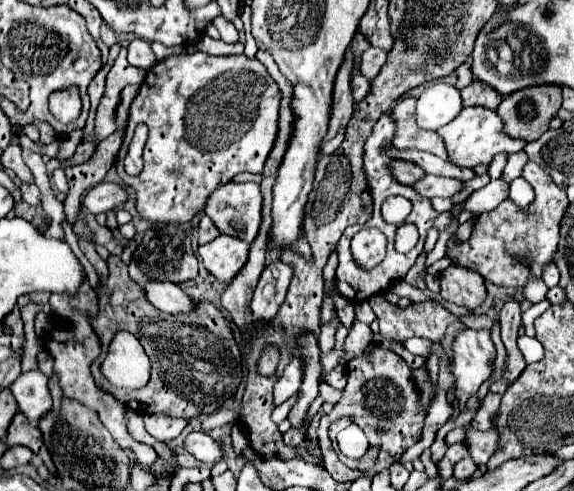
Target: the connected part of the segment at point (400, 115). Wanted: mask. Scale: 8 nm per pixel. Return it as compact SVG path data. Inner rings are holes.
M402 96L392 108L392 116L396 122L394 146L398 150L422 150L422 152L436 154L442 160L448 160L446 144L440 138L440 134L422 130L416 124L416 98L414 96Z

